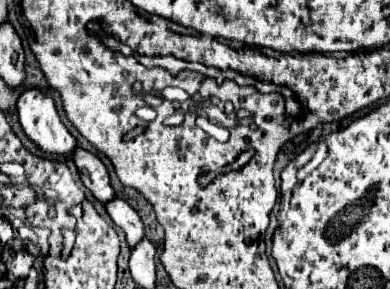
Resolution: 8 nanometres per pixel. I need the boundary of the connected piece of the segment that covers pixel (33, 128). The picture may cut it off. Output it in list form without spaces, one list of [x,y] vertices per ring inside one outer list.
[[[36,88],[22,92],[18,98],[18,116],[24,134],[42,152],[72,156],[78,148],[76,138],[60,122],[52,96],[46,96]]]

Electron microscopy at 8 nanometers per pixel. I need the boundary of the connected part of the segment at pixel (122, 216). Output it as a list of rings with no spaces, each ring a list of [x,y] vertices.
[[[114,198],[112,202],[106,204],[106,210],[108,210],[108,216],[112,218],[112,222],[114,222],[118,228],[124,230],[130,248],[134,248],[134,246],[146,236],[144,224],[142,224],[138,212],[136,212],[130,204],[126,204],[124,200]]]

